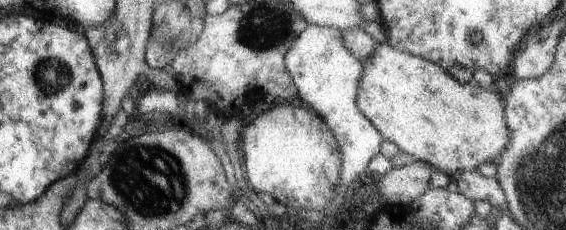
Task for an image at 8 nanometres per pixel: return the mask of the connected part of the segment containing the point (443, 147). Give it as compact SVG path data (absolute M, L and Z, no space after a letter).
M386 42L376 44L374 49L370 52L370 55L362 61L361 64L361 76L359 77L355 97L357 109L376 128L376 131L378 131L384 141L393 142L401 152L412 156L414 160L429 163L435 171L442 171L442 173L451 175L454 171L475 171L478 164L495 160L495 157L499 156L499 153L503 152L503 149L507 146L508 136L504 125L503 99L500 98L502 87L481 88L480 86L476 86L472 81L469 83L459 83L439 65L422 59L421 57L400 51L395 47L389 46Z

